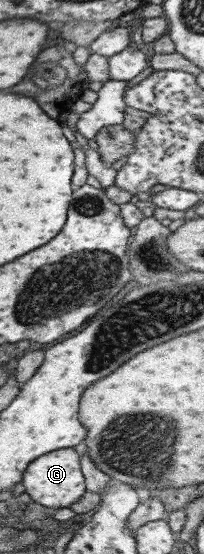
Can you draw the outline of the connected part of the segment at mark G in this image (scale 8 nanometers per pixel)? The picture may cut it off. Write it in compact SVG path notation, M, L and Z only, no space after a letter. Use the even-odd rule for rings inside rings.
M71 447L51 451L26 465L20 481L24 492L29 495L32 503L45 506L47 509L69 507L85 493L84 477L80 472L79 457Z

